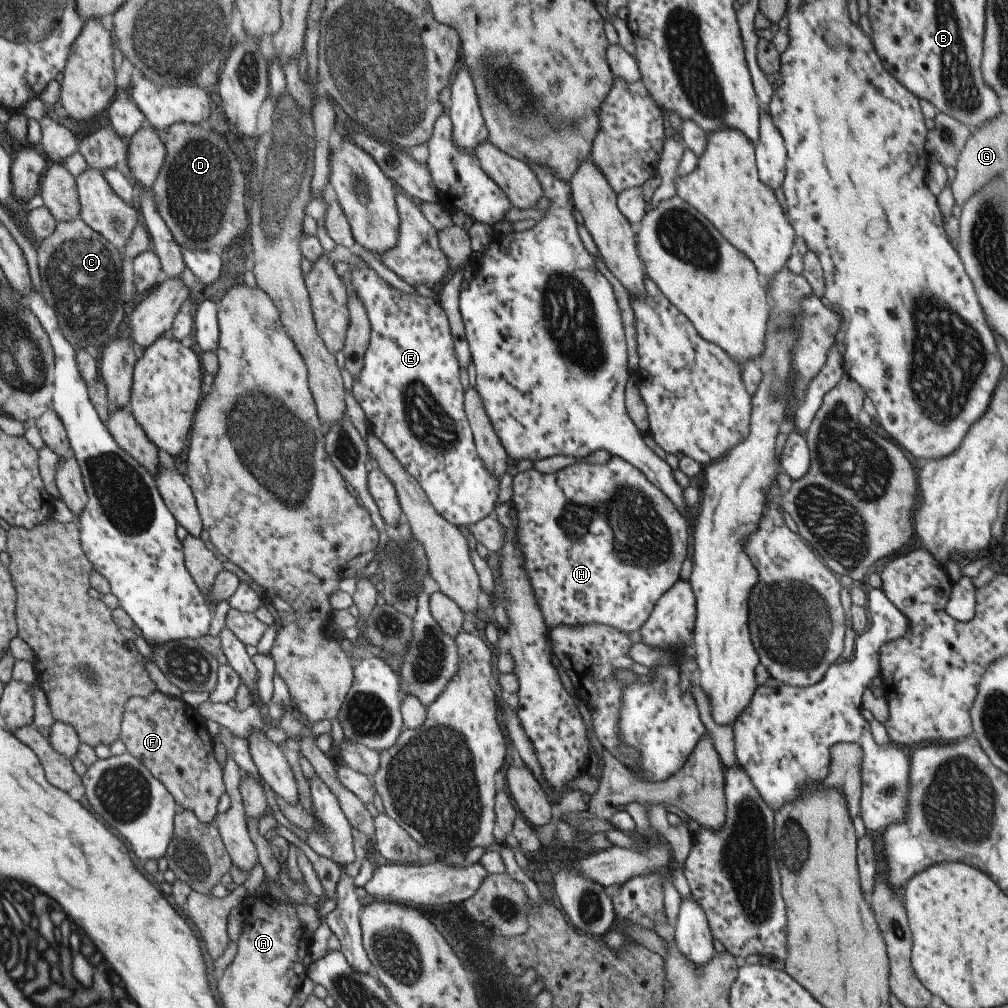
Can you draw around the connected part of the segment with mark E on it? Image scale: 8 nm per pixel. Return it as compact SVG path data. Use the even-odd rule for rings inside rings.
M363 264L350 266L349 282L361 300L369 320L370 337L361 370L353 378L351 392L364 412L367 430L393 454L405 472L412 476L442 519L453 526L471 526L493 514L499 479L491 476L480 462L464 413L458 360L453 350L448 320L439 302L430 297L402 292L379 278Z

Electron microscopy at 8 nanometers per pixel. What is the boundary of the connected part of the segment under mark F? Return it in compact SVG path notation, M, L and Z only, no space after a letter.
M156 689L147 696L135 696L125 701L118 739L125 744L126 752L137 758L149 770L151 776L165 786L178 808L193 812L197 820L209 824L213 821L217 803L225 793L225 788L222 769L213 757L213 742L205 721L196 709L181 698L167 696Z

